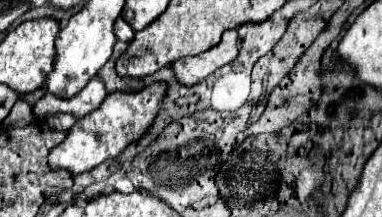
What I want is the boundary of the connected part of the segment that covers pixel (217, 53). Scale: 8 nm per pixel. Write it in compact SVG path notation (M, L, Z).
M229 29L223 33L223 39L193 57L183 57L173 63L173 71L183 85L195 85L209 75L213 75L219 67L235 61L239 55L239 33L237 29Z

